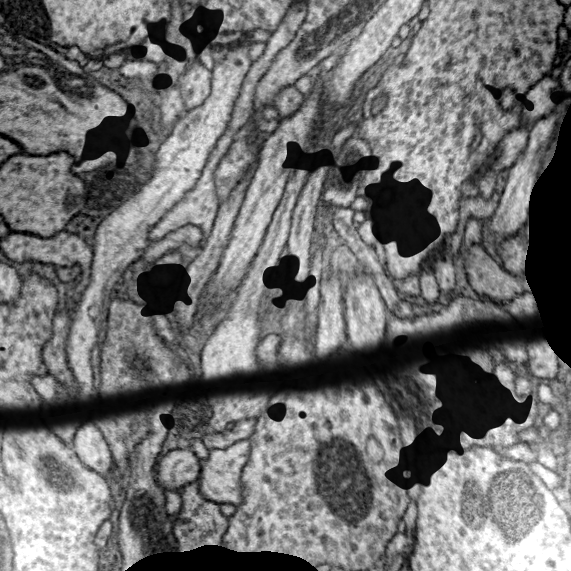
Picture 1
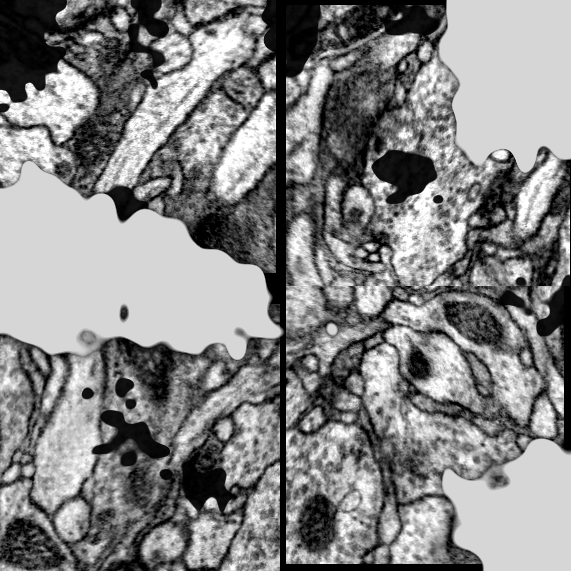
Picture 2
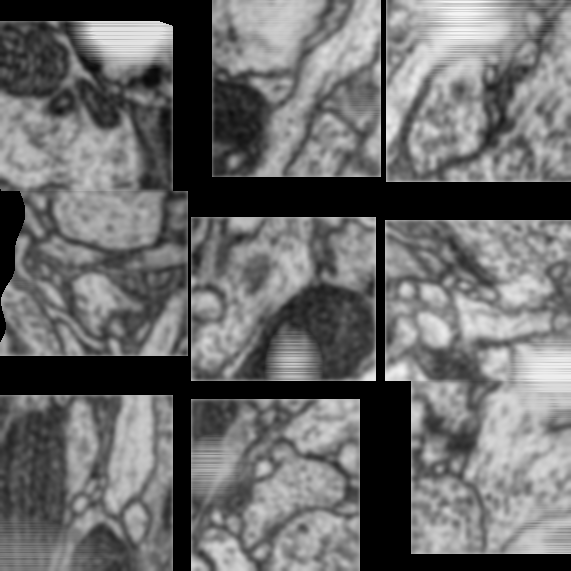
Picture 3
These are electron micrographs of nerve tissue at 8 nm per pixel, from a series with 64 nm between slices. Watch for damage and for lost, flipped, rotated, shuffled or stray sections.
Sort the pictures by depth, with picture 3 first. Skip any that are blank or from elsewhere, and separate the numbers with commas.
3, 2, 1

